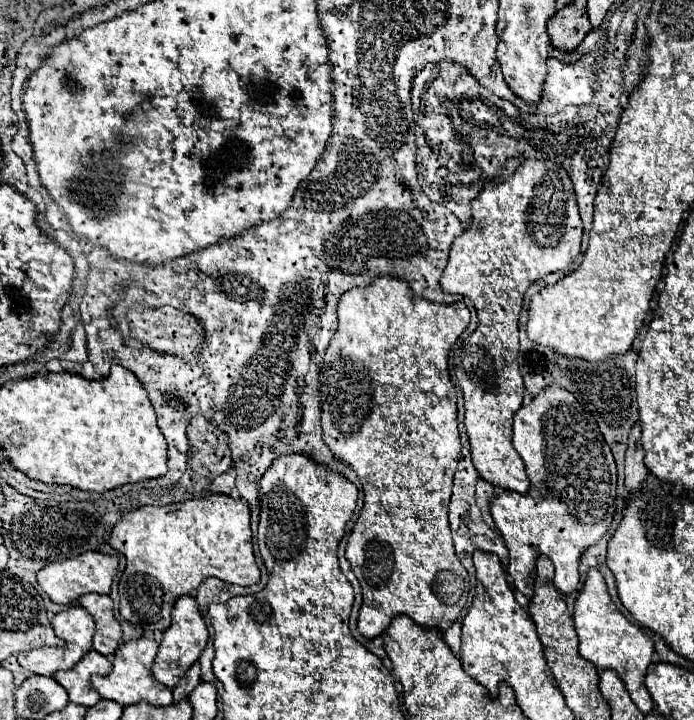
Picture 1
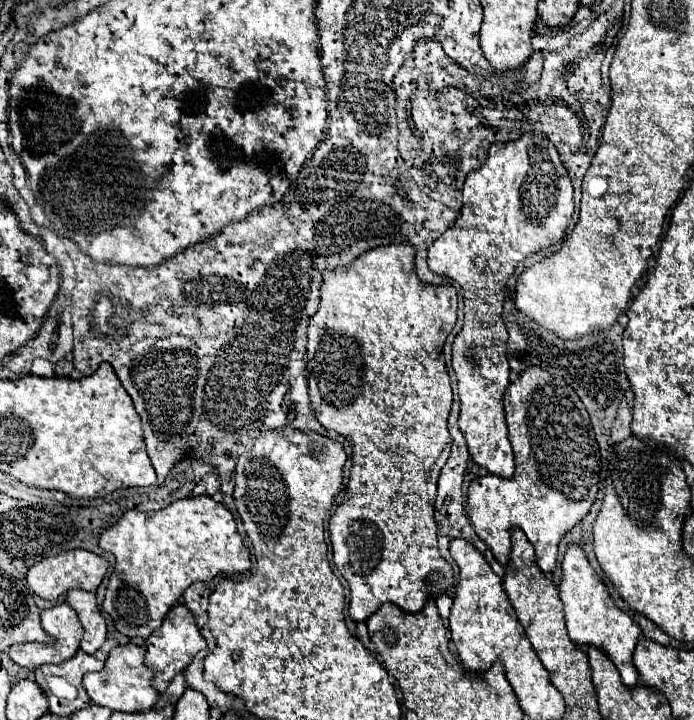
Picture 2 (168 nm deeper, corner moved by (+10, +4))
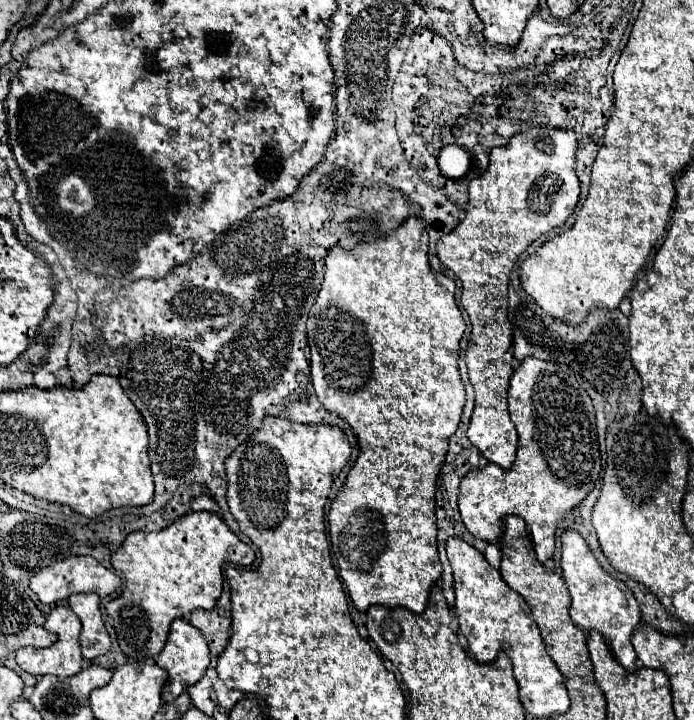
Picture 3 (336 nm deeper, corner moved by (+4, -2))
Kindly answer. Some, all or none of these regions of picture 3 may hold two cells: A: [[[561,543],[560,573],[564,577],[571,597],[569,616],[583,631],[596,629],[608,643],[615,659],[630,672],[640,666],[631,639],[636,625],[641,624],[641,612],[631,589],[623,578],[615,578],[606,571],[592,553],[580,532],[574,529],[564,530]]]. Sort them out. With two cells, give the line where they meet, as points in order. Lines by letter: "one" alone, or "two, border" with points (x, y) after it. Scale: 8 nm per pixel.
A: one

